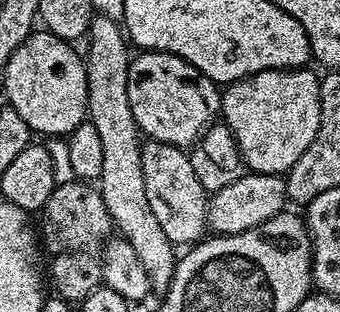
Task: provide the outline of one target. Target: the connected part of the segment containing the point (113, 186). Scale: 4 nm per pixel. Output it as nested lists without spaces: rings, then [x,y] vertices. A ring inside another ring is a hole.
[[[104,16],[94,17],[93,23],[89,25],[88,42],[89,51],[83,54],[89,89],[87,120],[95,132],[99,132],[99,140],[103,144],[103,172],[99,179],[99,189],[116,233],[135,250],[140,263],[149,273],[152,289],[164,296],[169,291],[177,258],[173,243],[167,240],[163,228],[159,228],[155,212],[151,212],[147,187],[143,184],[143,135],[135,124],[135,116],[131,116],[128,100],[131,46],[122,23],[118,19]]]

